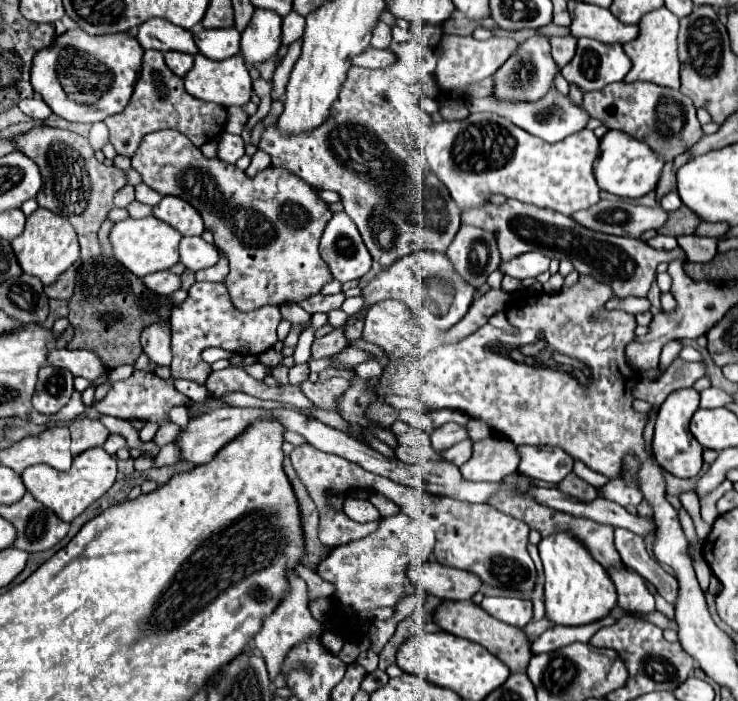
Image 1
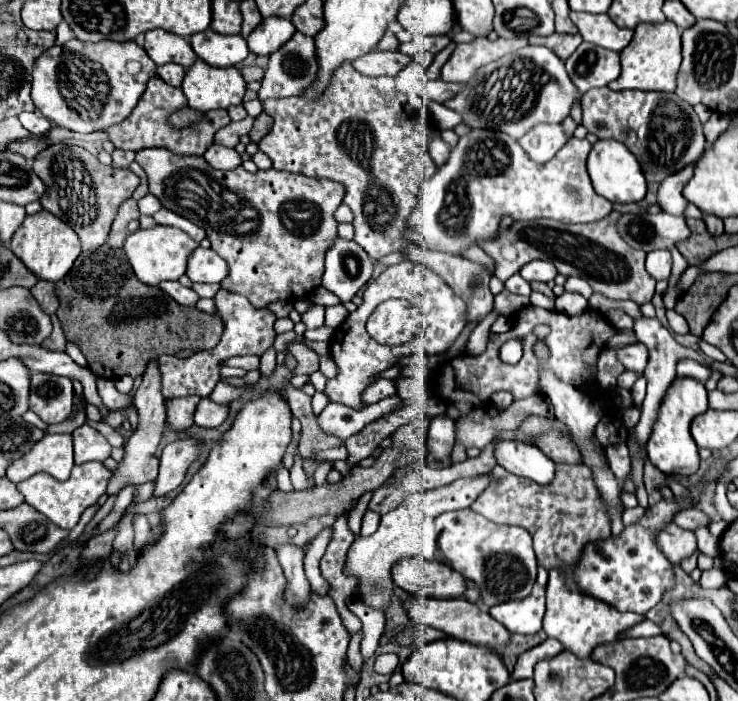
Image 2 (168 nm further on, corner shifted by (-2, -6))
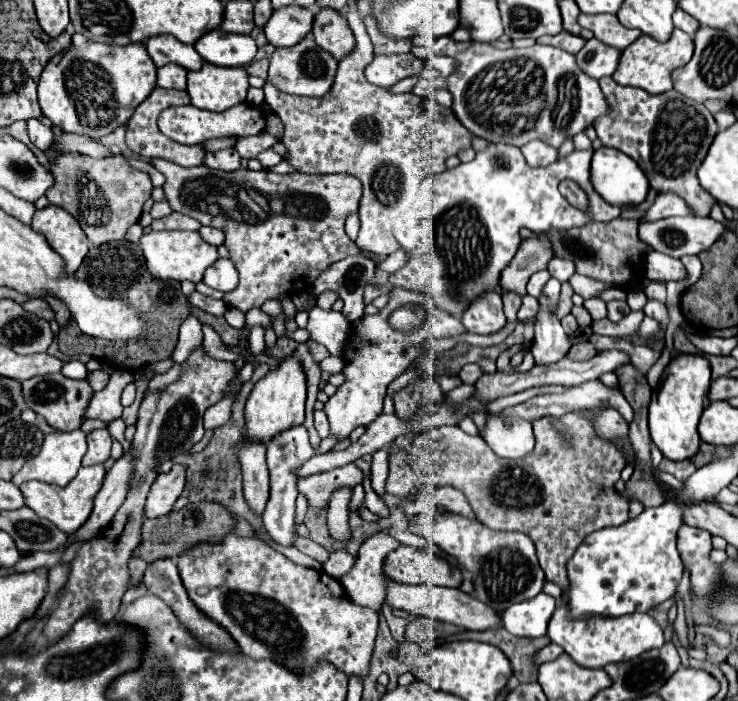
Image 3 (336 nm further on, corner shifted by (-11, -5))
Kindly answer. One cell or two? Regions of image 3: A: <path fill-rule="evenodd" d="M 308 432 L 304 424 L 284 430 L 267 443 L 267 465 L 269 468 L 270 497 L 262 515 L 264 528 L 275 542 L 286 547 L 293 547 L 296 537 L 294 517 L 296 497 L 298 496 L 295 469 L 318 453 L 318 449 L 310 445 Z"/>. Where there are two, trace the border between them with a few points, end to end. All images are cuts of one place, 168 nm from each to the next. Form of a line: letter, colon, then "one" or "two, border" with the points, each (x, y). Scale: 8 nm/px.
A: one

